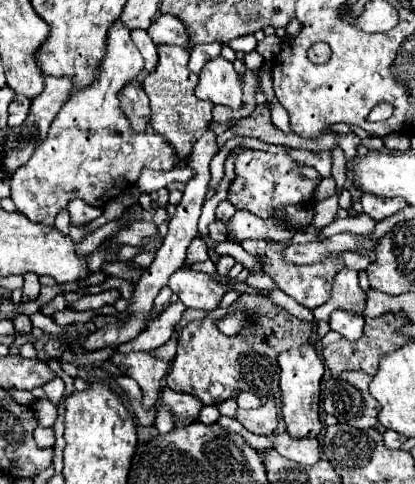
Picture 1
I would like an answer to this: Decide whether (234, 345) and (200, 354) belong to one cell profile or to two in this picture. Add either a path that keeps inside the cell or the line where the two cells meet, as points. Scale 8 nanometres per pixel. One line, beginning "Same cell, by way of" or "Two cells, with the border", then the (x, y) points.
Same cell, by way of (227, 360)

